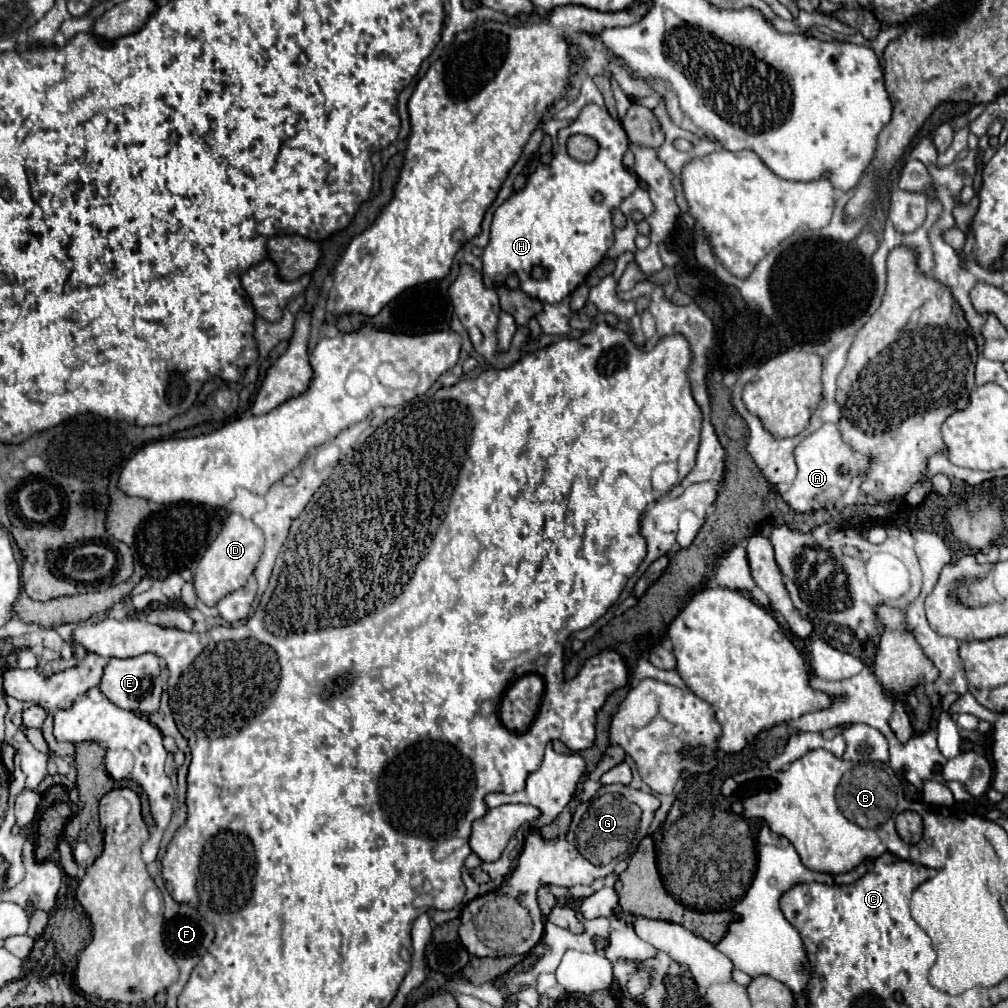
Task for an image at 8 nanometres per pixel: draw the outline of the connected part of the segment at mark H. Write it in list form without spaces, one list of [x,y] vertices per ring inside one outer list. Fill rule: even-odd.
[[[585,105],[579,113],[579,119],[573,121],[569,127],[559,131],[559,153],[553,155],[551,163],[543,163],[537,167],[533,175],[529,175],[527,185],[521,191],[515,191],[507,201],[503,201],[491,221],[491,235],[489,245],[483,251],[483,283],[485,287],[495,287],[511,273],[519,277],[519,289],[529,295],[531,299],[539,299],[541,303],[559,303],[569,293],[573,293],[583,279],[589,275],[591,269],[599,265],[607,249],[613,245],[613,223],[611,223],[611,209],[619,207],[619,203],[629,197],[637,189],[637,177],[623,167],[623,155],[629,149],[627,135],[623,127],[611,119],[611,115],[597,107],[597,105]],[[571,135],[589,135],[597,141],[599,153],[591,163],[579,163],[573,157],[569,157],[565,143]],[[595,193],[603,195],[601,203],[595,203]],[[535,265],[541,265],[547,273],[543,279],[533,279],[531,269]]]

